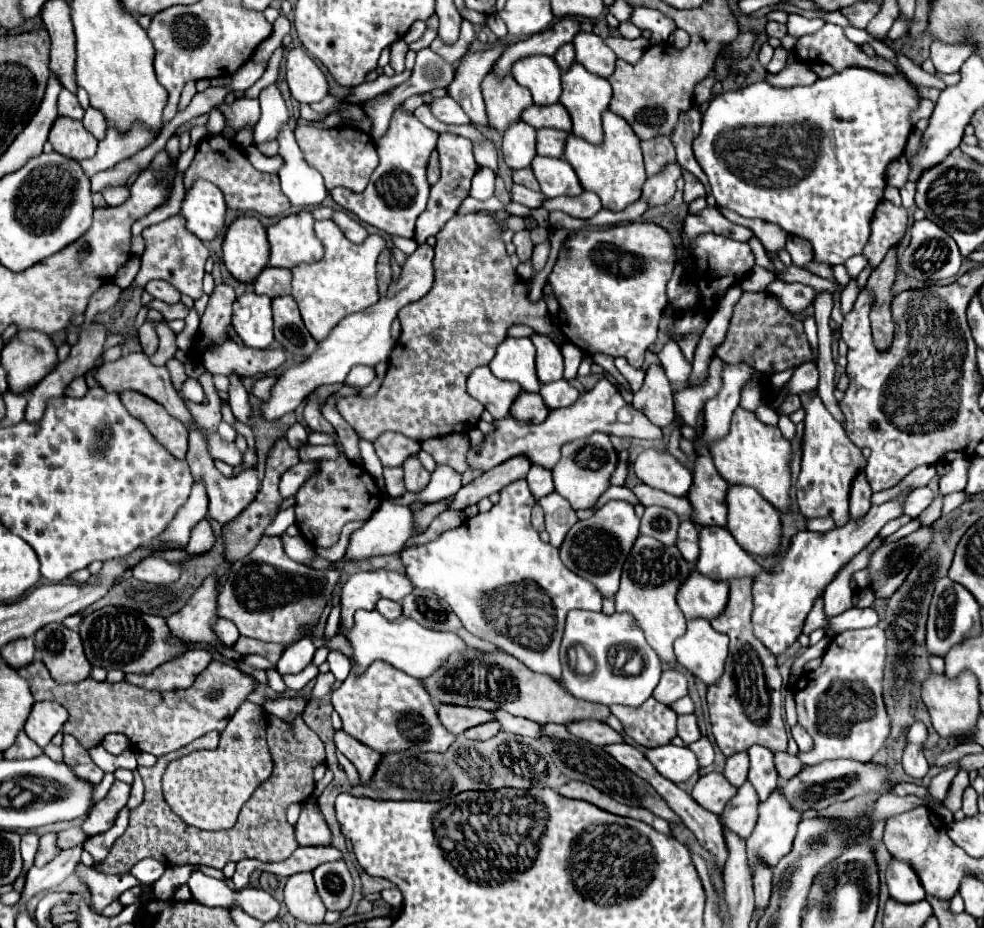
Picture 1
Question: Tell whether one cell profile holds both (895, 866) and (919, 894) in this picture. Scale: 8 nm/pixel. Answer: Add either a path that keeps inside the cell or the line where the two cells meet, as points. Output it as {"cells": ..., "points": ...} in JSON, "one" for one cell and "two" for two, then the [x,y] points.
{"cells":"one","points":[[913,893]]}

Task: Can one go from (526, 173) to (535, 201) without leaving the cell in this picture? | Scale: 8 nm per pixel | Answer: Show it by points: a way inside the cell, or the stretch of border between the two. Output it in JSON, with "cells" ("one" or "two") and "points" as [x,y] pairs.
{"cells":"two","points":[[514,183],[520,184],[521,186],[525,186],[525,188],[530,188],[534,191],[540,191]]}

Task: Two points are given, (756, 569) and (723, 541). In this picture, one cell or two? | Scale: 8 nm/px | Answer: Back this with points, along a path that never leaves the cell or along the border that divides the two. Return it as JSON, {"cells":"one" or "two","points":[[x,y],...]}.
{"cells":"one","points":[[739,557]]}

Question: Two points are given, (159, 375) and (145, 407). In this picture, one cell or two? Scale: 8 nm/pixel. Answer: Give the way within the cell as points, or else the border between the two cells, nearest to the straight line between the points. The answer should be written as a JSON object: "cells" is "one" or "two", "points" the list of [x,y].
{"cells":"two","points":[[119,394],[127,390],[140,392],[152,398],[161,406],[164,406],[171,416],[178,418],[185,424],[186,429],[191,429]]}

